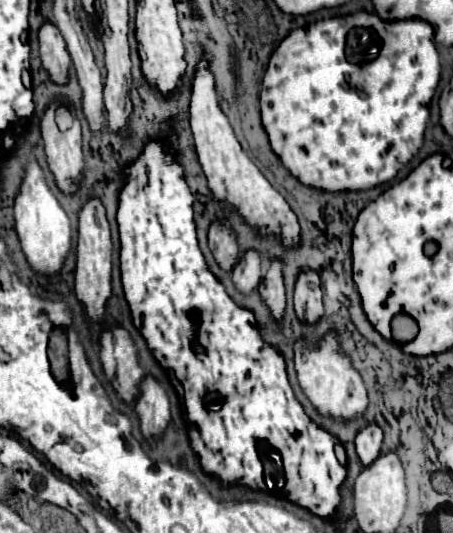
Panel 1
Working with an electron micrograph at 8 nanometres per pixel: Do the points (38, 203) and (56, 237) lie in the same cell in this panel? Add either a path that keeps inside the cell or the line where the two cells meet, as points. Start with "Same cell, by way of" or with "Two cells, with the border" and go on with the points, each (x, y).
Same cell, by way of (48, 220)

